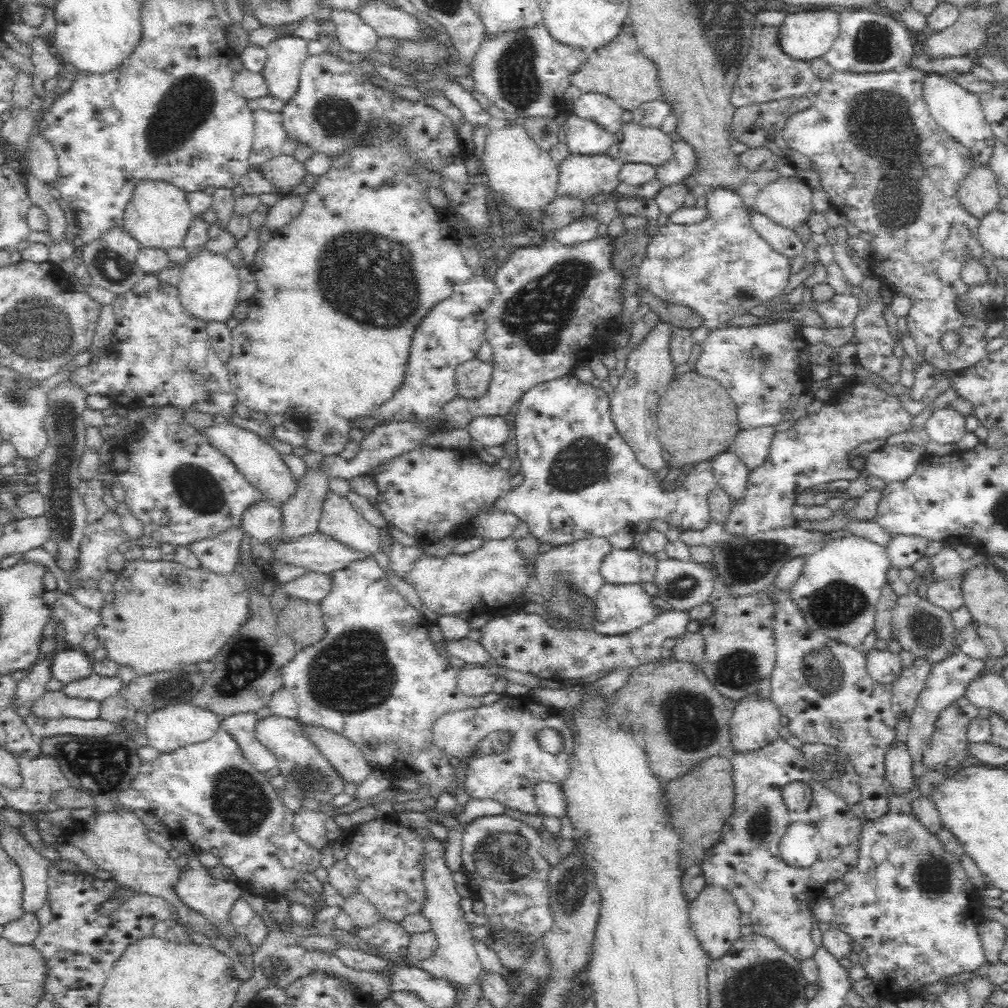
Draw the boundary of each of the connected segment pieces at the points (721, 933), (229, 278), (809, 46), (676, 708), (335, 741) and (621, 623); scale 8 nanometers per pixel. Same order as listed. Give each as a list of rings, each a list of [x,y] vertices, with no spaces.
[[[706,886],[700,894],[691,901],[689,906],[690,924],[692,930],[700,939],[702,947],[711,959],[722,956],[745,931],[740,923],[740,907],[736,897],[722,886]]]
[[[203,248],[196,250],[190,254],[179,279],[177,290],[184,313],[206,325],[228,322],[240,302],[240,280],[238,269],[225,255],[212,254]]]
[[[839,9],[790,12],[779,26],[782,49],[791,58],[810,61],[823,57],[840,34]]]
[[[661,657],[634,667],[634,674],[615,693],[615,696],[618,700],[610,708],[610,717],[613,722],[618,721],[628,729],[634,729],[637,734],[642,735],[648,758],[650,758],[650,766],[656,774],[662,774],[666,778],[679,777],[689,772],[704,758],[720,756],[731,759],[735,754],[731,744],[730,719],[736,701],[722,696],[696,664],[674,660],[672,657]]]
[[[307,724],[304,726],[319,745],[320,751],[346,781],[354,785],[362,785],[366,782],[366,778],[374,771],[374,767],[366,762],[366,758],[358,747],[318,726],[307,726]]]
[[[604,583],[597,593],[598,616],[594,631],[608,636],[626,634],[654,620],[658,614],[653,598],[641,583]]]

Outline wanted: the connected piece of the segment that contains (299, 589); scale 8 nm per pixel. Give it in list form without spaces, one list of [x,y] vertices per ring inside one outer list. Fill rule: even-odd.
[[[308,572],[302,576],[281,584],[288,596],[306,600],[308,602],[321,603],[334,586],[332,573]]]

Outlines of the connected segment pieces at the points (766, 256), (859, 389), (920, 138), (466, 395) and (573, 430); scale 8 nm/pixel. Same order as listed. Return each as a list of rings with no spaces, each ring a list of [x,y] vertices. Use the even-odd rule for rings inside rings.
[[[716,187],[710,188],[705,194],[706,197],[706,209],[708,210],[708,216],[704,220],[692,224],[676,224],[667,222],[659,230],[657,230],[646,248],[646,257],[644,258],[642,265],[640,266],[637,283],[641,289],[646,290],[648,293],[654,294],[663,300],[668,300],[673,304],[680,304],[681,306],[690,306],[696,309],[698,313],[705,319],[705,328],[708,330],[714,330],[716,328],[728,327],[728,322],[737,315],[749,313],[749,311],[768,300],[772,300],[784,293],[784,290],[788,286],[790,280],[790,262],[785,255],[782,255],[777,250],[774,250],[773,246],[770,246],[766,240],[764,240],[758,232],[756,232],[750,224],[746,206],[742,200],[742,197],[738,195],[737,191],[730,188]]]
[[[868,379],[851,380],[853,396],[839,398],[838,402],[820,403],[811,409],[808,415],[798,419],[796,423],[785,431],[774,433],[770,441],[768,456],[764,462],[753,468],[748,475],[748,480],[741,497],[732,497],[730,512],[725,520],[726,529],[734,536],[741,534],[756,534],[775,528],[786,528],[796,524],[795,515],[791,513],[795,505],[795,499],[802,491],[813,486],[831,482],[833,480],[848,480],[854,482],[860,478],[860,471],[850,465],[848,453],[860,444],[876,440],[876,438],[888,438],[898,432],[906,432],[912,428],[912,418],[904,408],[900,398],[884,392],[876,384]]]
[[[912,67],[901,68],[899,70],[890,70],[884,72],[870,73],[847,73],[842,71],[834,71],[834,74],[823,81],[821,89],[816,92],[815,103],[806,110],[801,110],[793,114],[786,122],[782,135],[786,144],[797,155],[802,154],[807,158],[809,165],[820,178],[820,184],[823,189],[830,195],[831,204],[834,210],[843,214],[847,220],[850,220],[860,232],[868,232],[871,234],[872,241],[872,257],[870,262],[874,264],[874,274],[878,278],[884,280],[886,289],[890,289],[893,293],[900,294],[910,301],[911,308],[906,316],[907,332],[916,343],[917,352],[935,368],[944,370],[945,372],[962,371],[977,362],[980,362],[987,356],[985,347],[988,340],[985,337],[988,324],[996,322],[1003,317],[1005,310],[1005,276],[1000,274],[994,265],[994,258],[990,254],[984,253],[982,245],[977,239],[977,230],[980,221],[974,218],[963,206],[958,198],[957,192],[961,180],[970,174],[970,170],[975,166],[971,152],[964,148],[957,140],[954,140],[929,113],[926,101],[924,100],[923,86],[926,73]],[[969,260],[976,260],[978,265],[982,265],[988,272],[988,282],[984,284],[968,285],[962,281],[961,273],[964,266]],[[958,302],[964,302],[966,306],[970,306],[968,314],[962,314],[958,308]],[[948,332],[954,332],[958,336],[958,348],[954,352],[946,352],[940,344],[940,338]]]
[[[474,358],[459,364],[455,370],[458,397],[466,401],[478,401],[489,392],[493,366],[490,362]]]
[[[574,375],[544,382],[526,392],[515,414],[514,434],[524,478],[518,487],[506,492],[494,505],[515,514],[521,523],[526,522],[539,544],[554,547],[572,545],[589,537],[610,537],[642,520],[660,519],[688,531],[706,528],[711,521],[707,494],[717,484],[711,461],[695,463],[684,475],[685,481],[681,486],[666,488],[656,474],[642,468],[631,446],[618,433],[610,415],[610,406],[609,394],[602,387],[582,382]]]

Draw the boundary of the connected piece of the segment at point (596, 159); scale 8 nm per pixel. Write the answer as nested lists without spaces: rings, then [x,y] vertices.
[[[570,154],[558,167],[558,197],[576,196],[588,201],[596,194],[607,194],[616,191],[621,183],[620,170],[625,162],[612,158],[610,154],[595,155]]]

